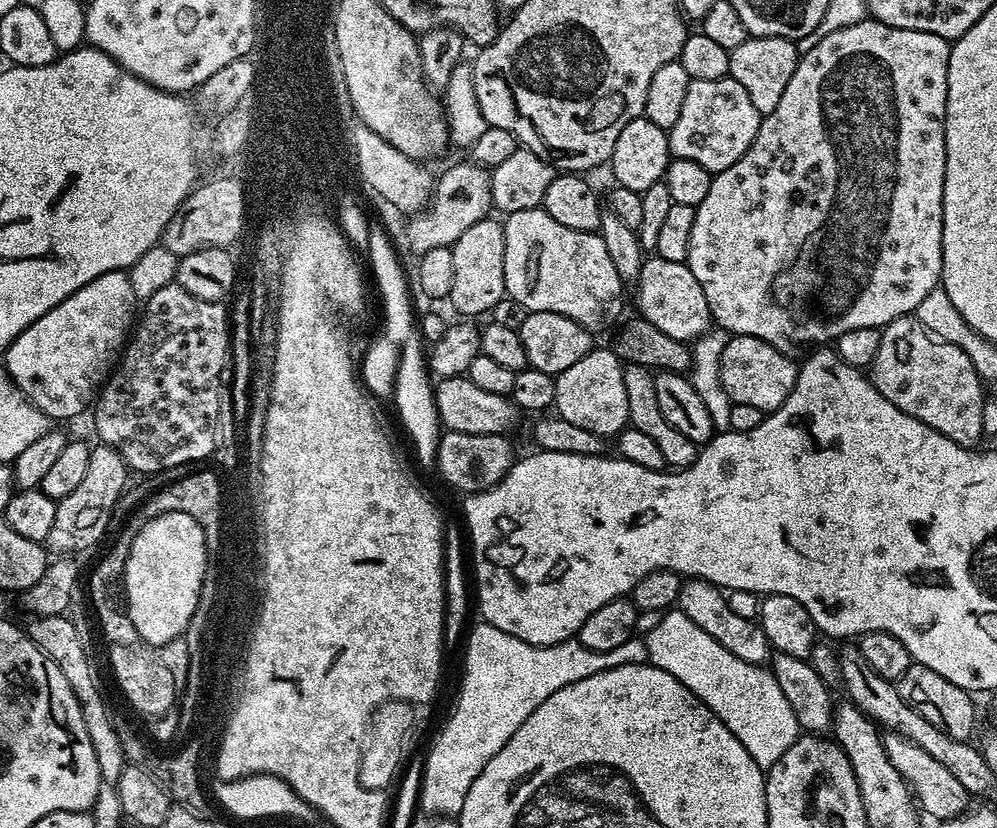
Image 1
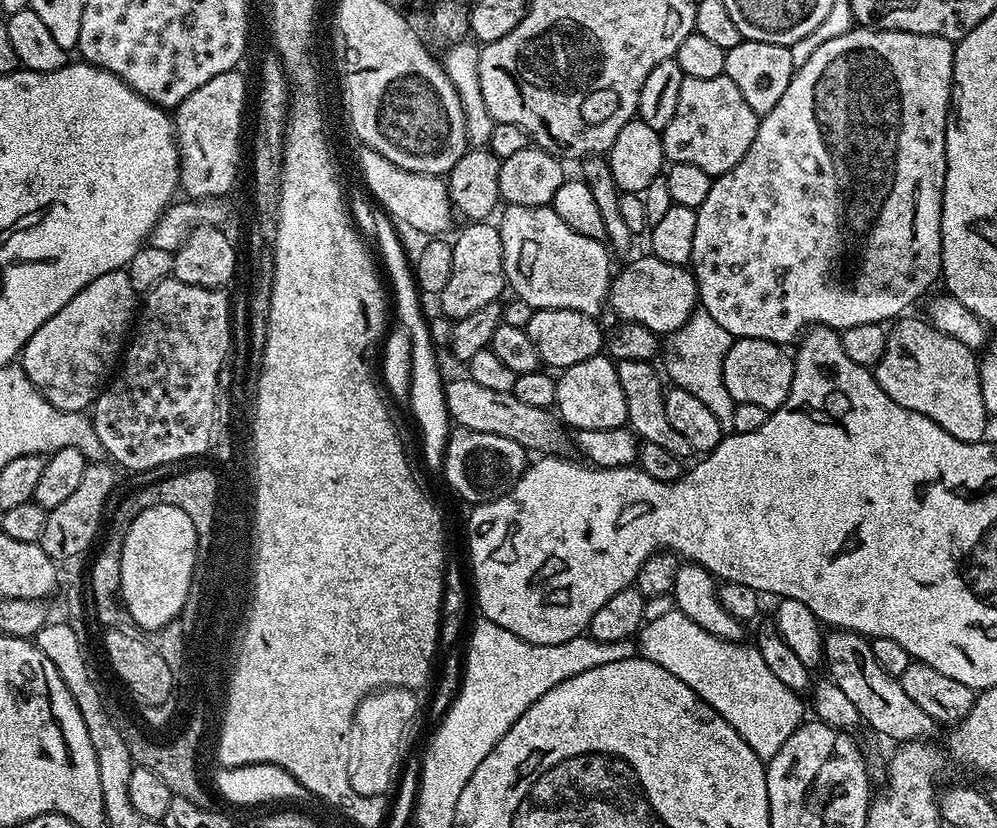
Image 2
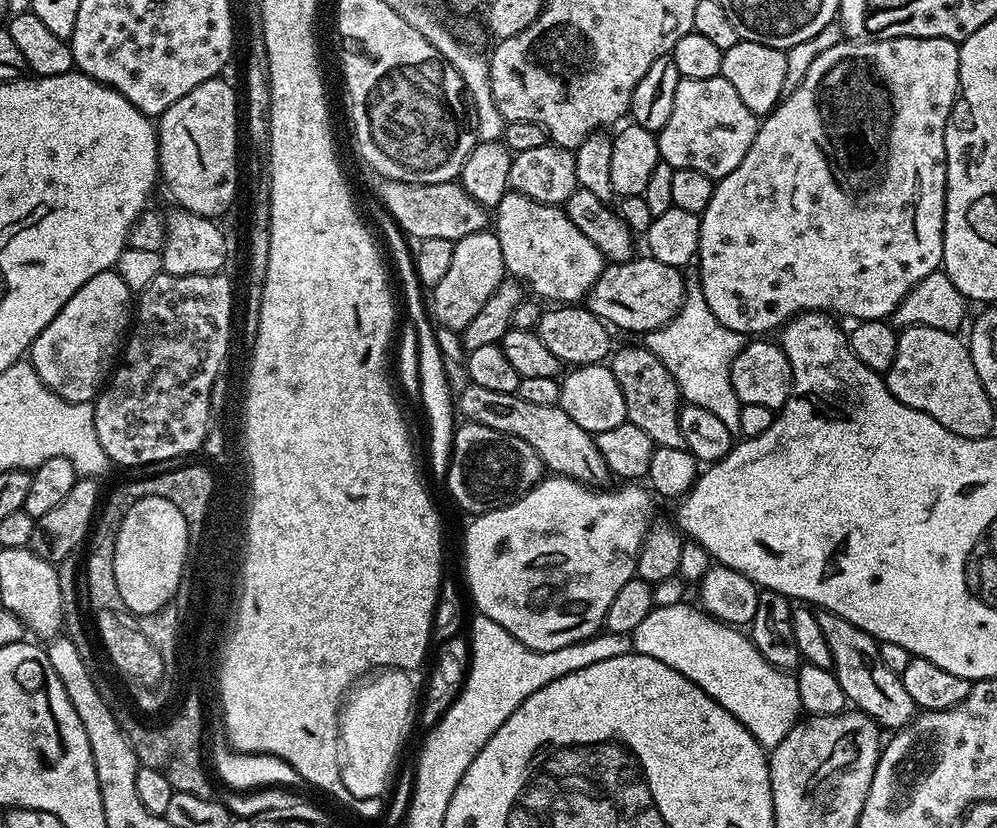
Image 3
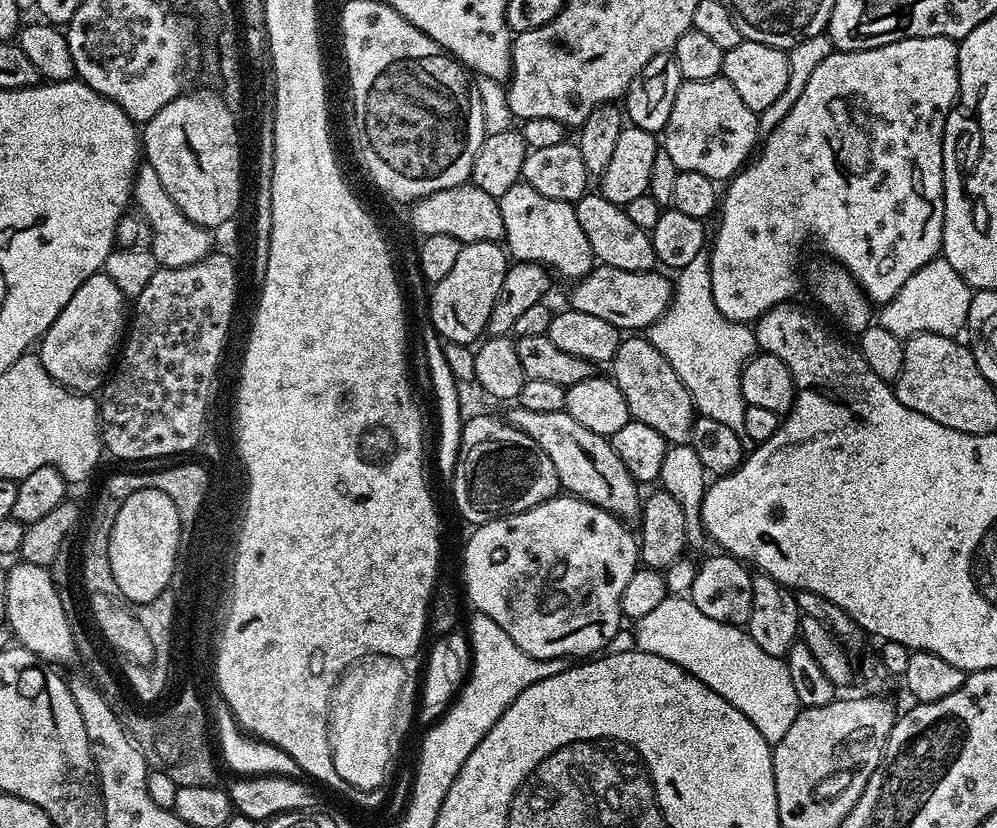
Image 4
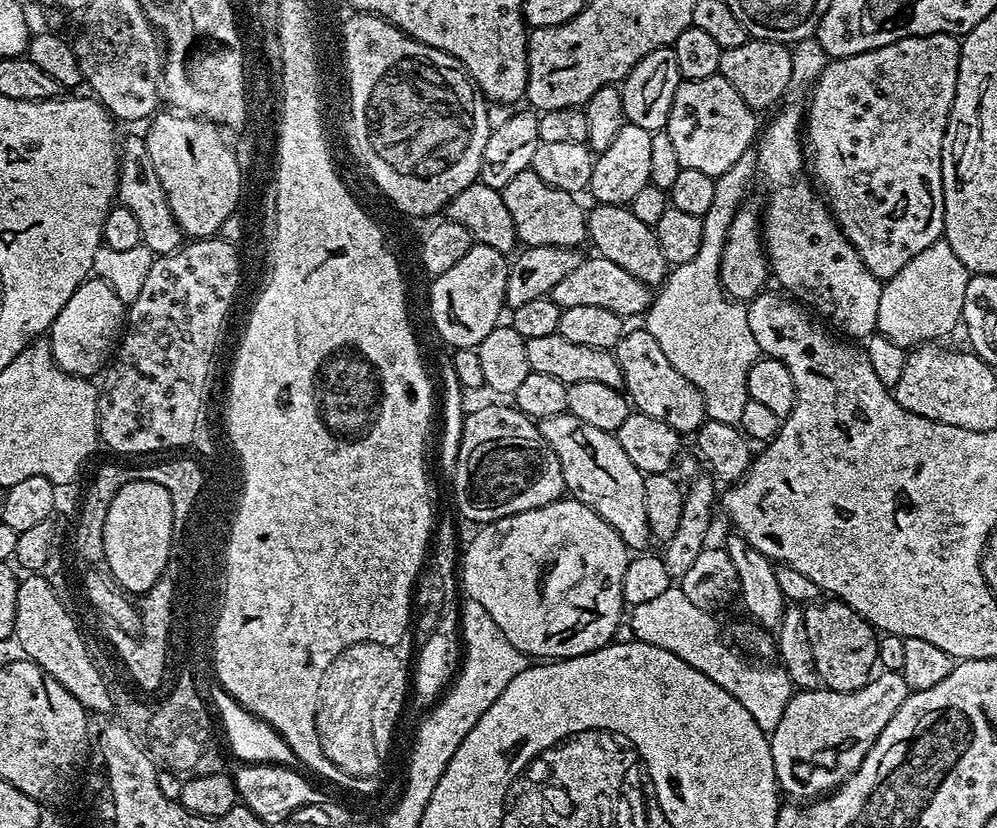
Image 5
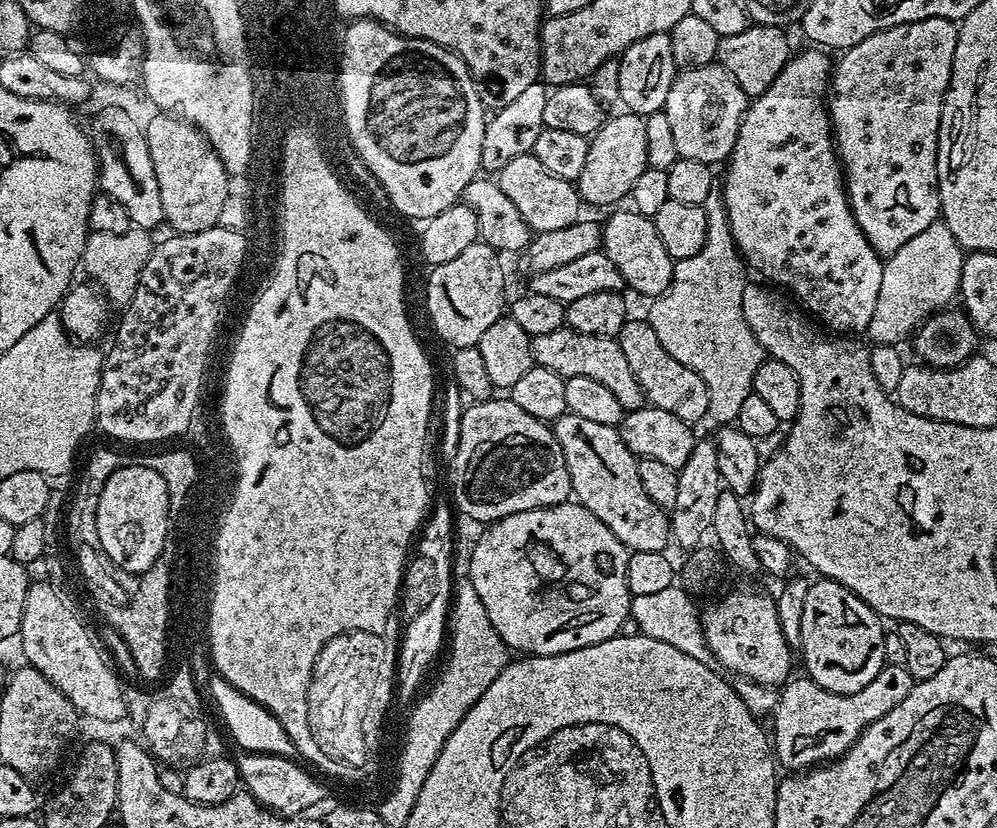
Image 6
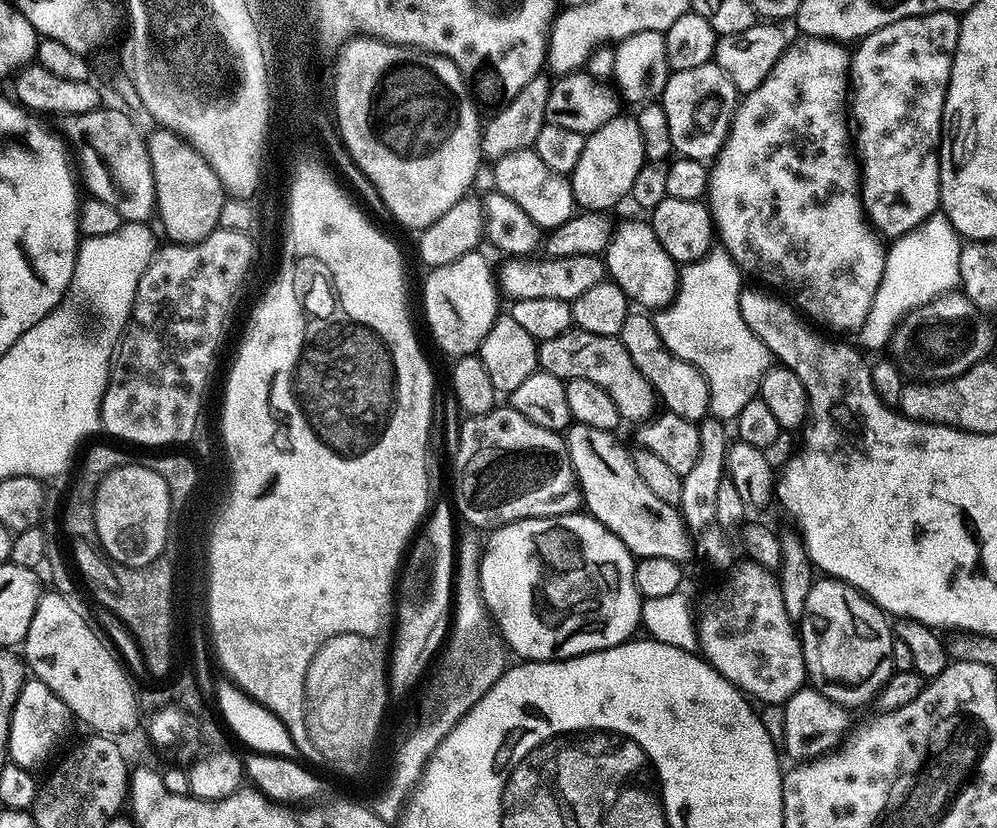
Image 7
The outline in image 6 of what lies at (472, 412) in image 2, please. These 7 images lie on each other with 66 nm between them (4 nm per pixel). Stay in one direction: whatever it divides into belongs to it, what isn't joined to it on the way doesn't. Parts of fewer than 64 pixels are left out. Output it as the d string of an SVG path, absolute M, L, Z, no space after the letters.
M566 414L561 420L555 421L554 431L562 446L562 454L566 458L566 470L570 470L570 482L578 503L586 510L590 510L590 514L594 514L603 522L620 539L620 543L632 552L664 552L667 544L670 544L669 513L659 508L646 494L638 478L636 469L638 458L620 441L619 431L571 414Z

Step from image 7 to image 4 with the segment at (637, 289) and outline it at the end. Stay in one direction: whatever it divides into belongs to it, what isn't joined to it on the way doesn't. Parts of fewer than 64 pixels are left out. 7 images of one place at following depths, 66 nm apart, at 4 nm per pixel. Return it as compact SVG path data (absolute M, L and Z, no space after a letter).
M592 190L581 200L575 201L574 207L578 214L578 226L582 226L582 234L586 234L586 242L590 242L593 257L600 264L635 272L650 272L657 267L649 229L634 226L621 205L610 202L599 191Z

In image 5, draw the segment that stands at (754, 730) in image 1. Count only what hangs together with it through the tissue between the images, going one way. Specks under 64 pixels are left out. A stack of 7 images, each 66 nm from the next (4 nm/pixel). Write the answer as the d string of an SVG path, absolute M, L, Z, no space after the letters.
M679 586L668 588L666 594L661 594L659 598L654 598L650 602L635 605L631 612L630 623L635 639L646 642L650 646L658 646L662 650L670 650L670 654L678 654L678 658L682 658L682 662L690 662L690 666L694 666L694 670L702 670L702 674L706 674L706 678L710 678L710 682L722 686L722 690L726 690L726 694L734 694L734 698L738 698L738 702L742 702L742 706L746 706L750 718L754 718L754 722L758 722L758 726L765 734L773 732L778 726L778 722L782 722L782 714L794 691L793 684L787 674L779 667L759 668L756 665L759 663L749 662L745 659L731 643L728 645L720 637L720 628L716 625L715 620L717 617L711 612L694 606Z

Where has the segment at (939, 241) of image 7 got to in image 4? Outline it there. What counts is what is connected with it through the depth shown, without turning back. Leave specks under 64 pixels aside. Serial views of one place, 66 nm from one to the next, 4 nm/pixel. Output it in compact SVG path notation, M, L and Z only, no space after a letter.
M937 258L926 262L920 270L906 278L906 284L895 297L883 305L878 312L878 323L890 333L901 338L917 336L923 332L959 337L965 331L973 289L950 266L950 262Z

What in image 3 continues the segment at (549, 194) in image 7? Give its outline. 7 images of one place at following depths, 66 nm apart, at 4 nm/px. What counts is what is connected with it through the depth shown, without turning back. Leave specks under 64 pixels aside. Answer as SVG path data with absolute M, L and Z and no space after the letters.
M511 190L496 204L494 231L502 246L505 273L519 280L541 301L552 300L548 302L560 306L583 301L594 282L598 282L606 263L598 246L570 222L563 207L543 204Z

